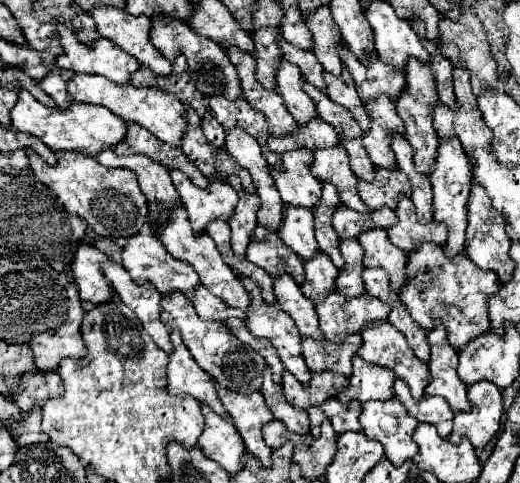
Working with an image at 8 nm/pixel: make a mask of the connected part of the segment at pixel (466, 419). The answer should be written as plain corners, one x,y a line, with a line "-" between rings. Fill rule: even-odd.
482,381
468,387
468,397
472,403
472,411
454,415
454,429
448,441
458,445
462,437
466,437
474,447
482,449
500,431
500,419
504,409
502,393
500,389
496,389
496,385

